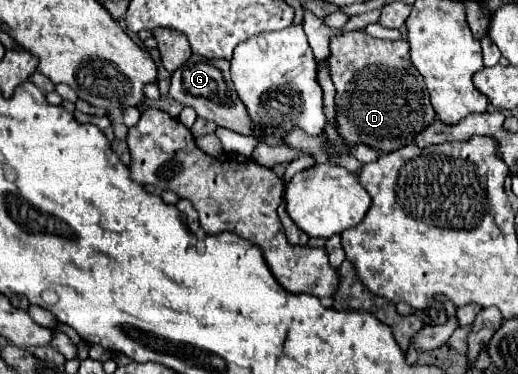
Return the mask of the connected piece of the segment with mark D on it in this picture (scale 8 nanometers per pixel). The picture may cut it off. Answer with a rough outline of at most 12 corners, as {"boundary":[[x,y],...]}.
{"boundary":[[330,39],[334,129],[390,153],[434,121],[408,41]]}

